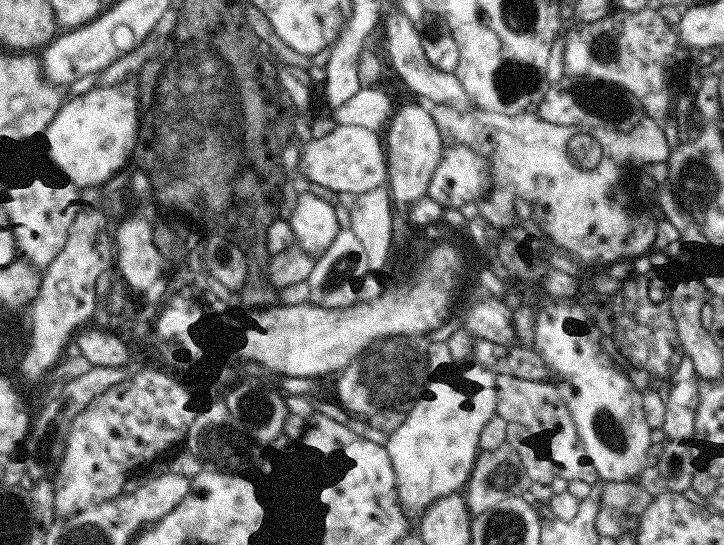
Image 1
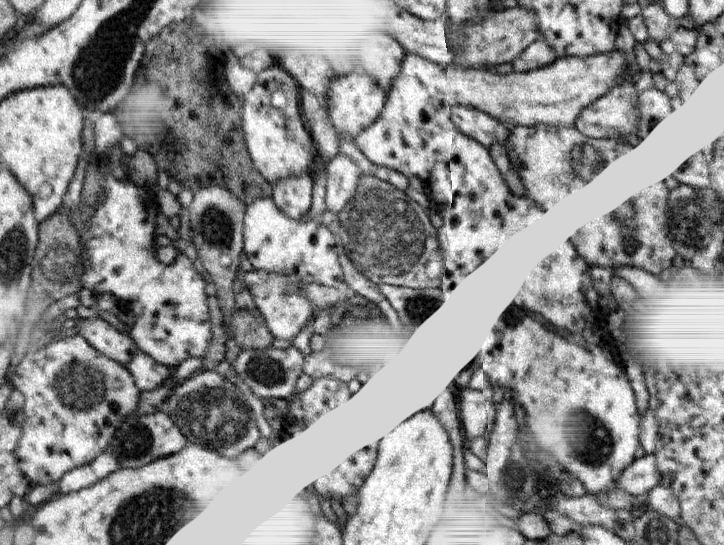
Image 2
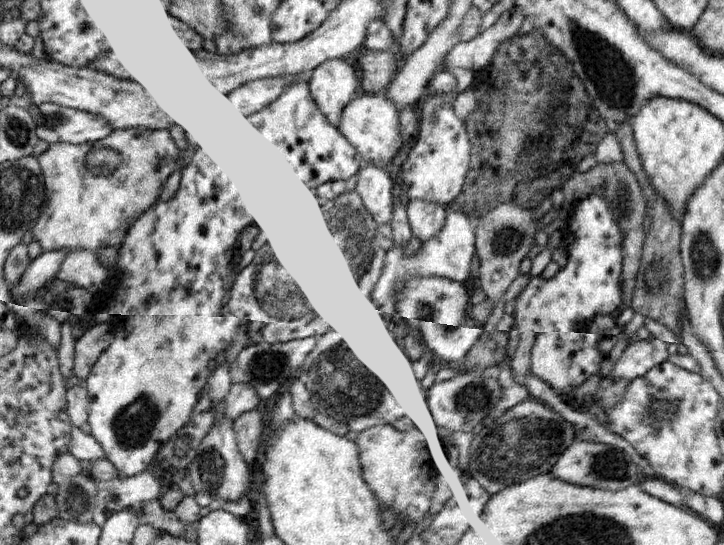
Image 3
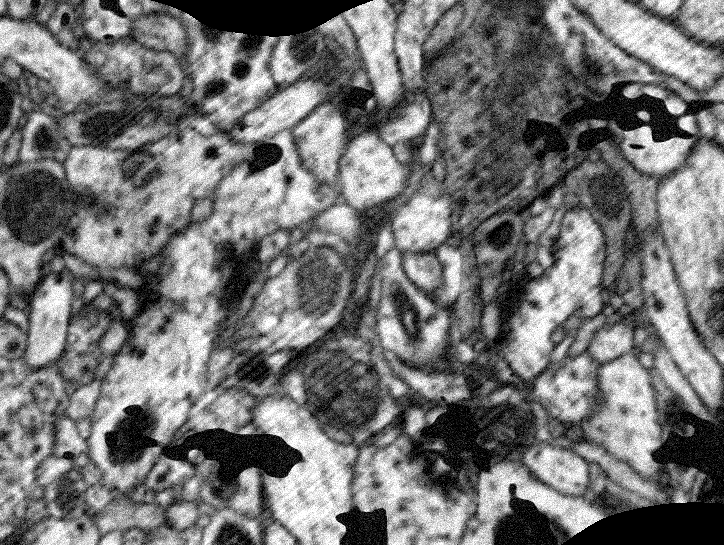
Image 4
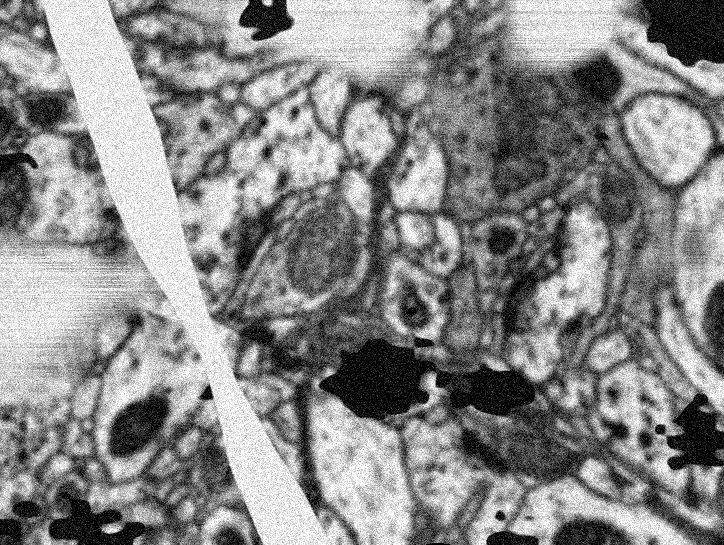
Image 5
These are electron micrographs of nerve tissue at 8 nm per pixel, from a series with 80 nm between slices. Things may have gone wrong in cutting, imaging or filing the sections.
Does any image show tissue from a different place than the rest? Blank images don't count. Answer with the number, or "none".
none

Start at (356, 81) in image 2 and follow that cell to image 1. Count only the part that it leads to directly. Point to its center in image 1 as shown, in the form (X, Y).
(349, 160)

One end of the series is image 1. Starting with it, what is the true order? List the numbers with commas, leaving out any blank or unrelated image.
1, 4, 5, 3, 2

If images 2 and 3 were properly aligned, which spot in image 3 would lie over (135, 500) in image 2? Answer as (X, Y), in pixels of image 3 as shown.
(614, 519)

